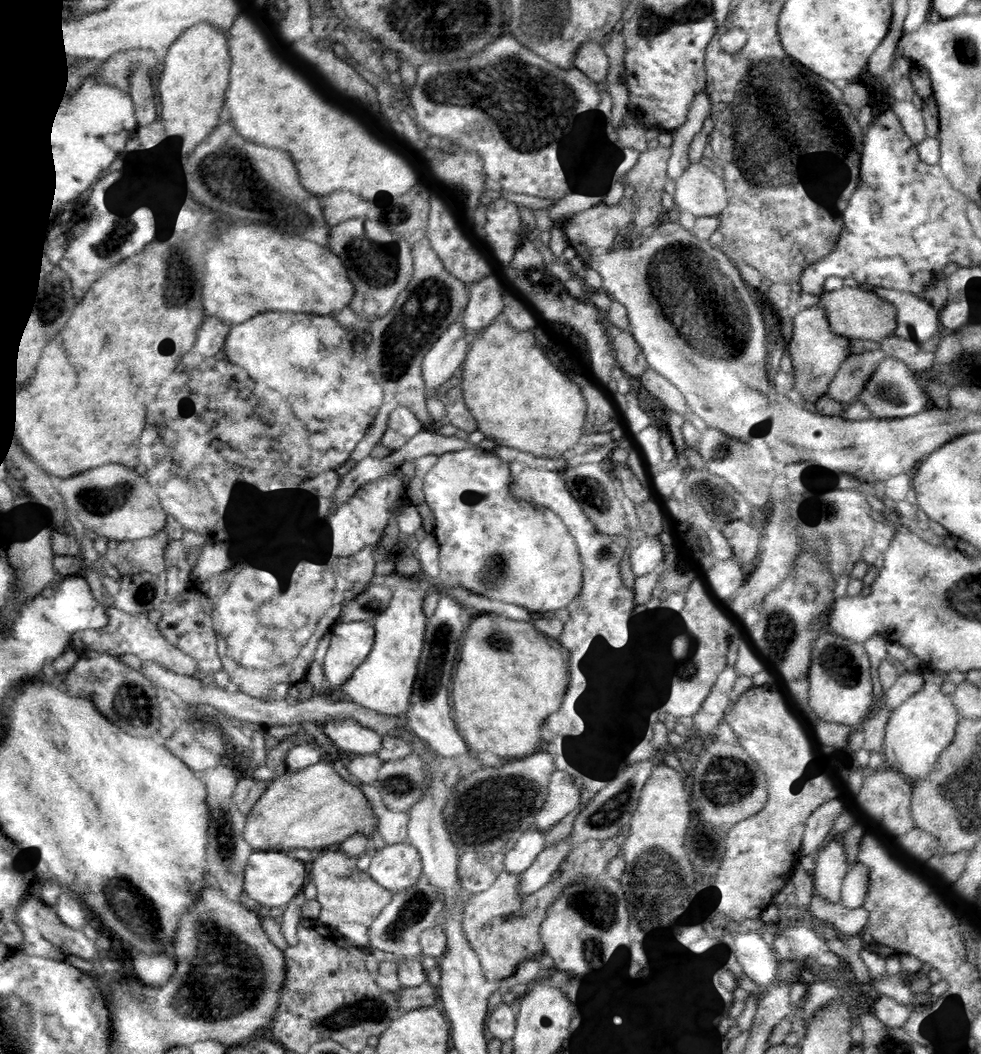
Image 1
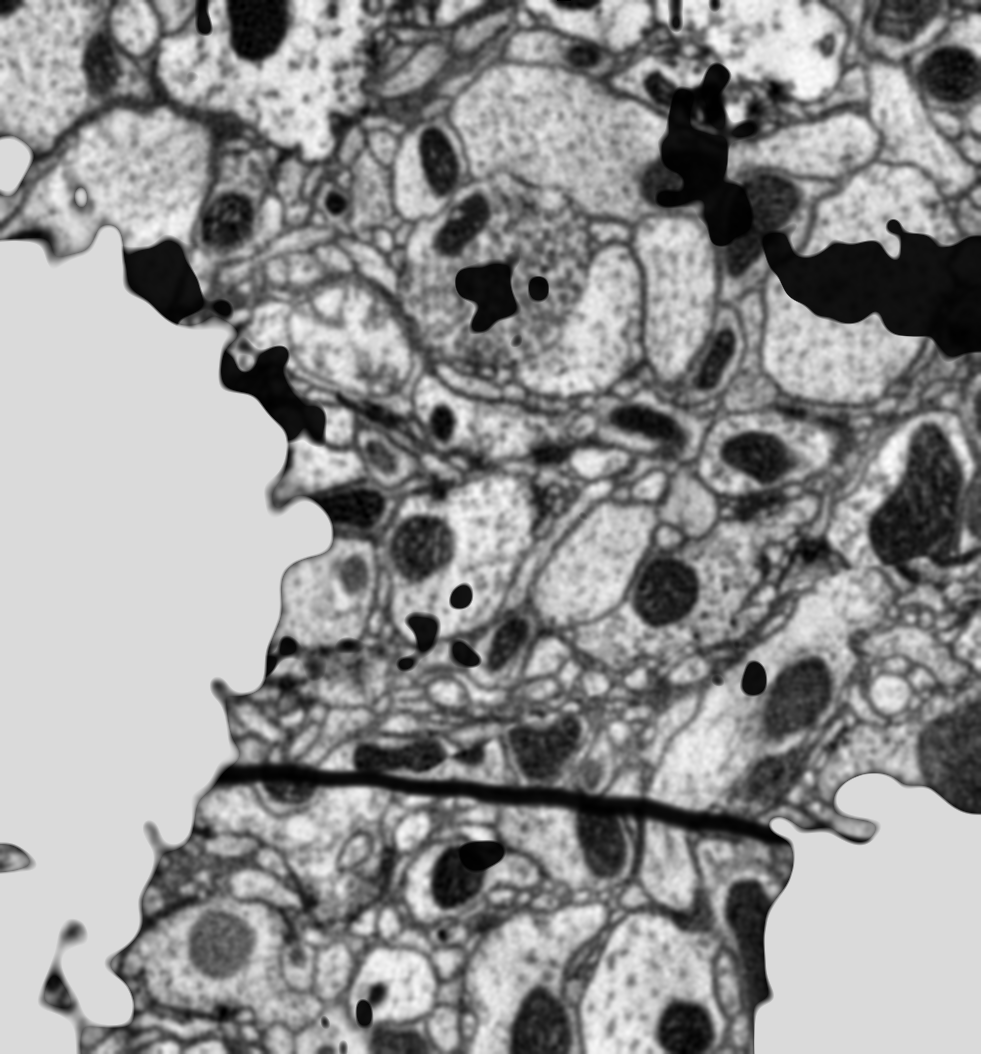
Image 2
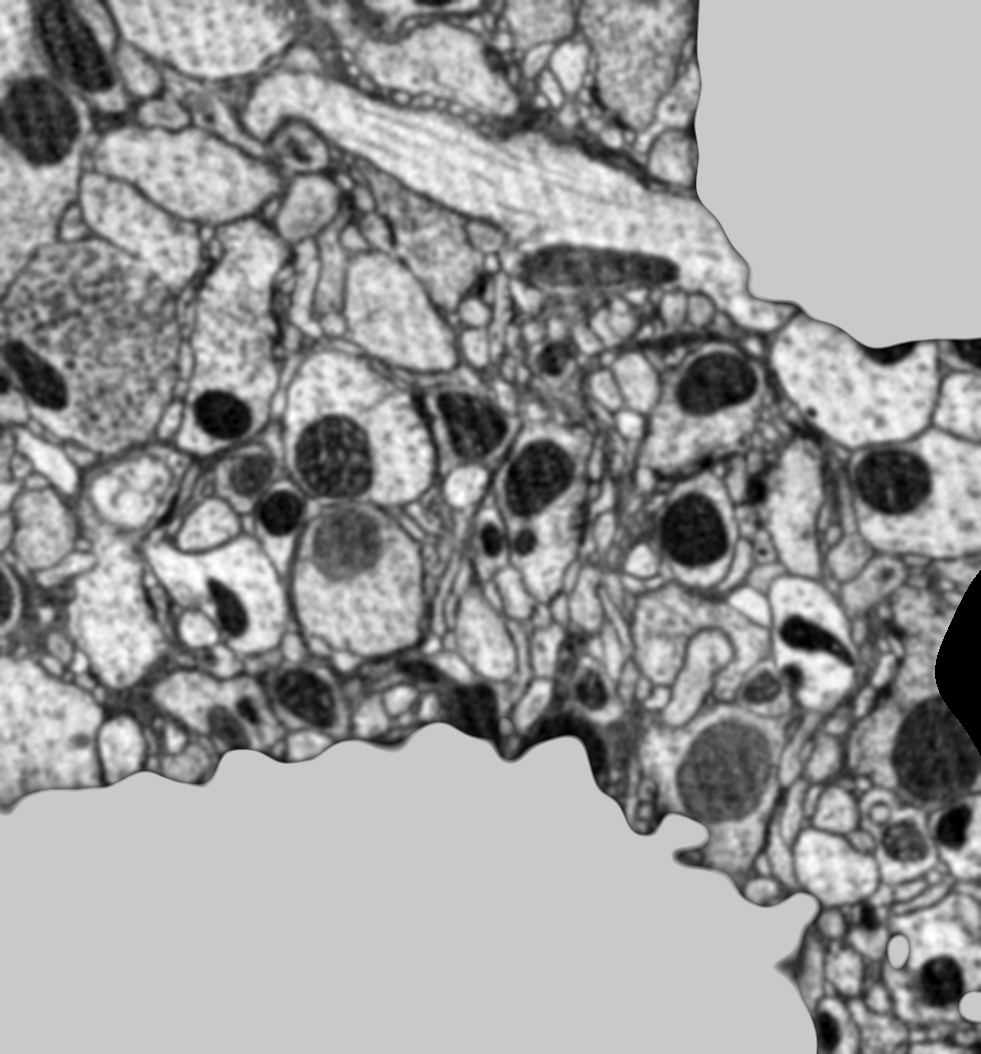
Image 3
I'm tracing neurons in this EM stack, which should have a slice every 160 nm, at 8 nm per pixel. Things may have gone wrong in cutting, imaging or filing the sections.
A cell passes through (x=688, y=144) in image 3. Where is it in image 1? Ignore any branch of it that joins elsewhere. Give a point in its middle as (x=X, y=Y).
(x=816, y=354)

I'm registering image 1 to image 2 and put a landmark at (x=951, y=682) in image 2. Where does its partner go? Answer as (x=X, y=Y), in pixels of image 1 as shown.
(x=705, y=131)

